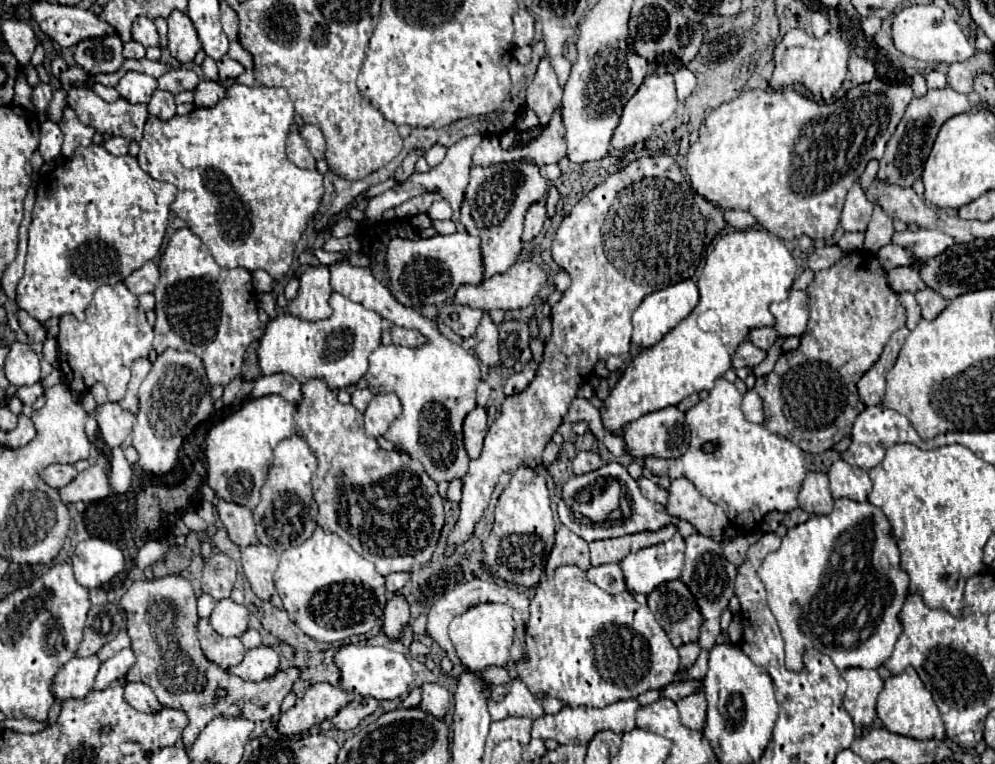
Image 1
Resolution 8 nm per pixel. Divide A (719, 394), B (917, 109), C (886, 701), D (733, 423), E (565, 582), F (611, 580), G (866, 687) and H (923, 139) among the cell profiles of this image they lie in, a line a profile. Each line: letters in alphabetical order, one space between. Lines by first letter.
A D
B H
C
E
F
G

